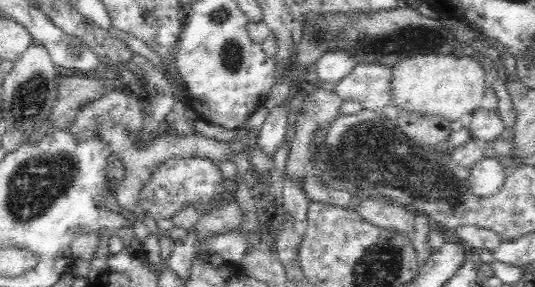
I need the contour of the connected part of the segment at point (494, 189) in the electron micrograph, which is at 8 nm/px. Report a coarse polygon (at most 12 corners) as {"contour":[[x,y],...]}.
{"contour":[[498,159],[471,170],[472,192],[482,198],[503,187],[508,172]]}

